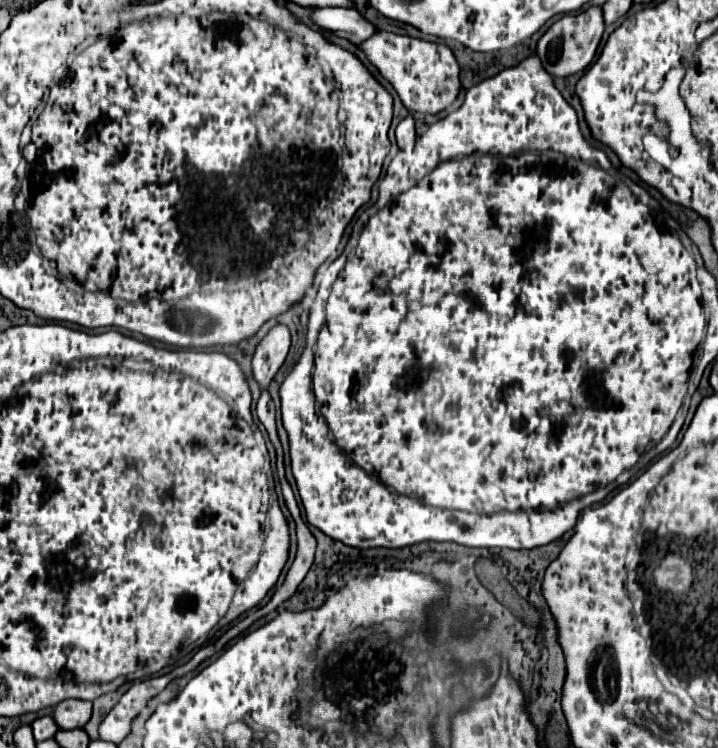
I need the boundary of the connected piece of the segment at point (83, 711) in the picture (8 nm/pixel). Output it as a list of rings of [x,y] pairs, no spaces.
[[[66,699],[54,707],[52,717],[60,729],[76,729],[76,727],[84,727],[90,721],[90,715],[92,715],[90,701]]]

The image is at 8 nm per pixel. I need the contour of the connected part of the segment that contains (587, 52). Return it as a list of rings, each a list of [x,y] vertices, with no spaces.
[[[588,7],[586,11],[582,11],[580,15],[572,17],[572,15],[564,15],[562,19],[558,19],[538,41],[538,49],[536,55],[542,59],[544,69],[554,75],[554,77],[568,77],[576,71],[586,69],[592,59],[594,53],[598,49],[598,43],[602,39],[604,33],[604,17],[602,17],[602,7]]]

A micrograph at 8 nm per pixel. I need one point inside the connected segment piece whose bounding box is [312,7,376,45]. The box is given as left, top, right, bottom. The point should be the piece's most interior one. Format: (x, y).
(348, 23)

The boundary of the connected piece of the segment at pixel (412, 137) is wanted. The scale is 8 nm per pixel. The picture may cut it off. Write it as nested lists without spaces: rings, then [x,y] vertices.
[[[406,117],[404,121],[400,121],[400,125],[396,127],[396,143],[398,147],[404,149],[412,149],[416,141],[416,133],[414,133],[414,119]]]

